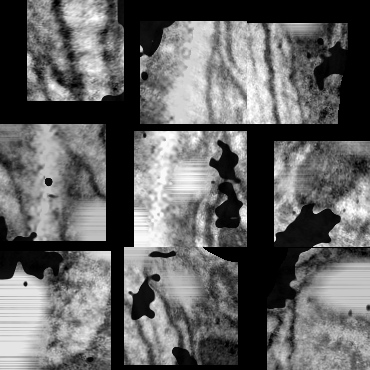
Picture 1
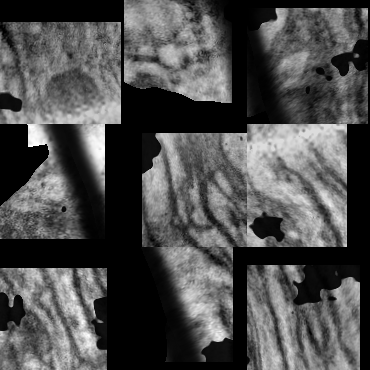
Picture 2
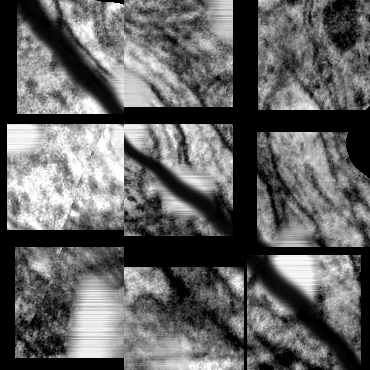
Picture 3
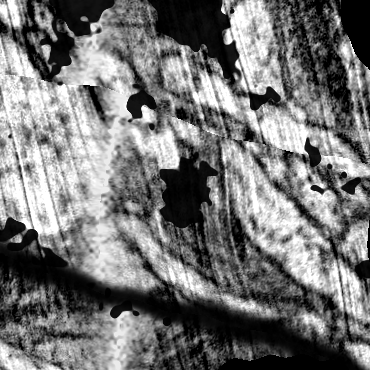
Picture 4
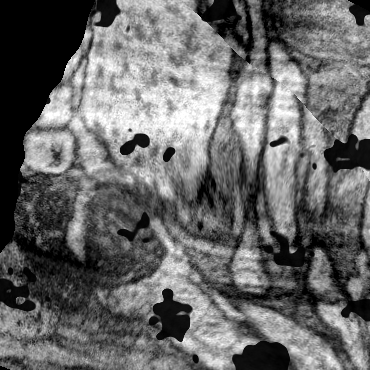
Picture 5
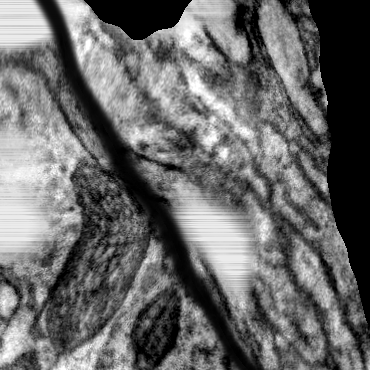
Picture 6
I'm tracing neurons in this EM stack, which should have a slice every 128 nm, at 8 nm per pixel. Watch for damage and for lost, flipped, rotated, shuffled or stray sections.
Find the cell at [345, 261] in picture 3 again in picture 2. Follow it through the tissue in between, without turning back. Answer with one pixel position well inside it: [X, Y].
[241, 146]

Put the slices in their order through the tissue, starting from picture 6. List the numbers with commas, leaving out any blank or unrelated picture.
6, 1, 2, 3, 5, 4

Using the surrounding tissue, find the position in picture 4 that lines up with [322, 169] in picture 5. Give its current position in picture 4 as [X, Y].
[194, 109]

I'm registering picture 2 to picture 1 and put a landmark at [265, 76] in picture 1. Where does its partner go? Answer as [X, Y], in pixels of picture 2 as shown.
[201, 144]

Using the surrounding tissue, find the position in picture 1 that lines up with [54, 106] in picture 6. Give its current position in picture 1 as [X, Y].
[0, 198]

